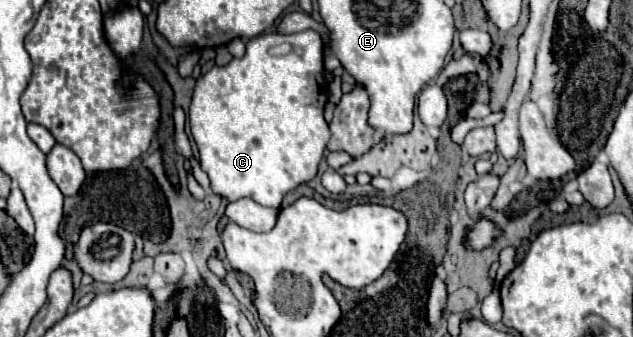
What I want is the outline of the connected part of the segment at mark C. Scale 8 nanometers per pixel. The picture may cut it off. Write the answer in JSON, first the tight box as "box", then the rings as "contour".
{"box":[189,29,331,209],"contour":[[[313,29],[289,35],[269,31],[253,37],[241,59],[201,75],[189,123],[213,193],[229,201],[249,197],[259,205],[279,209],[285,193],[311,181],[317,173],[331,137],[323,119],[325,103],[323,41]]]}

